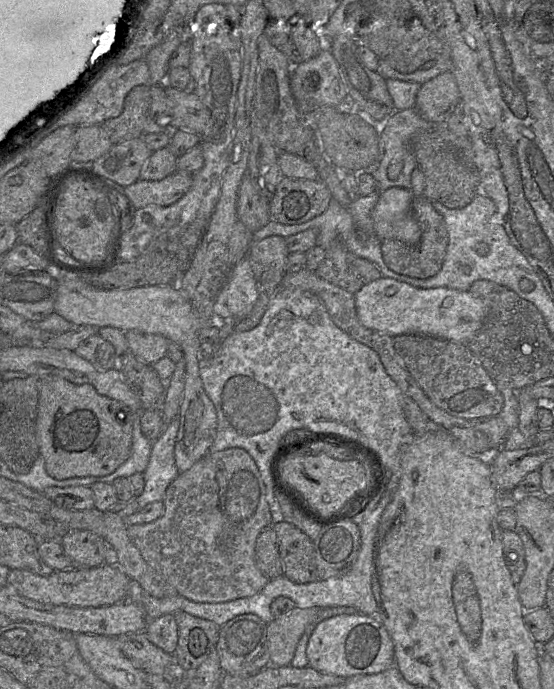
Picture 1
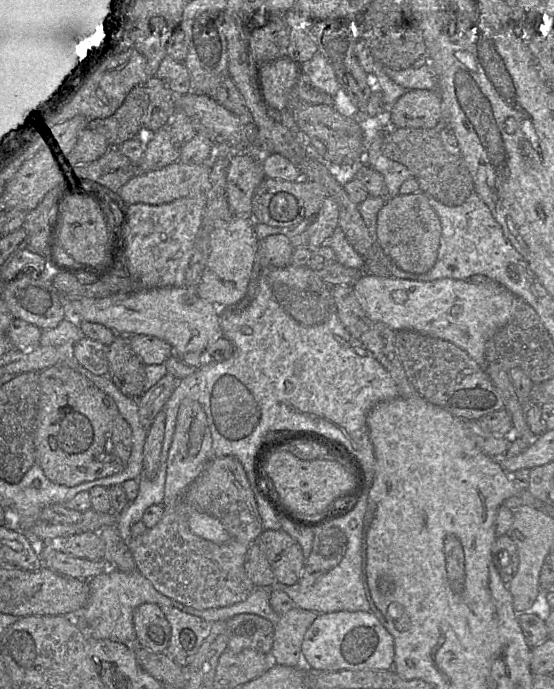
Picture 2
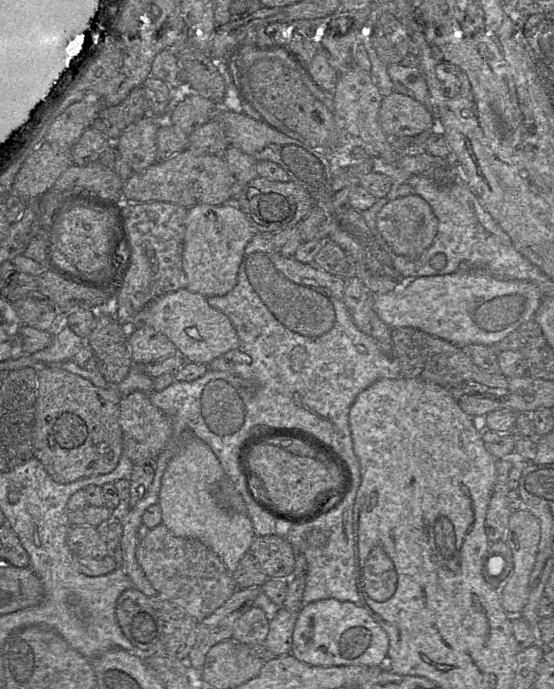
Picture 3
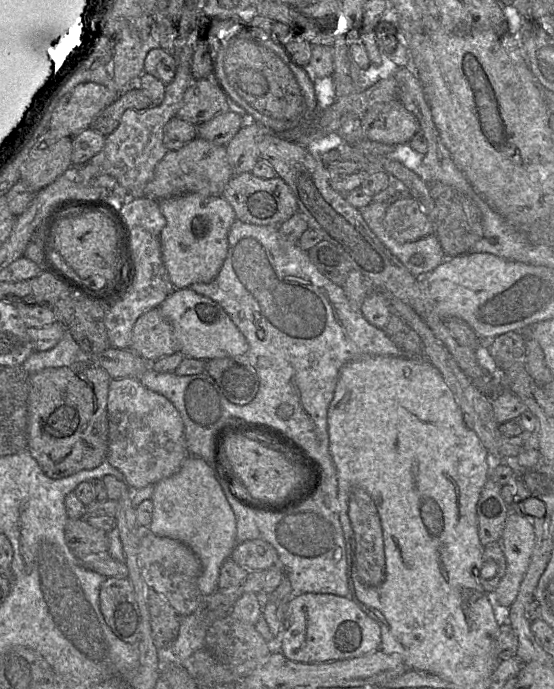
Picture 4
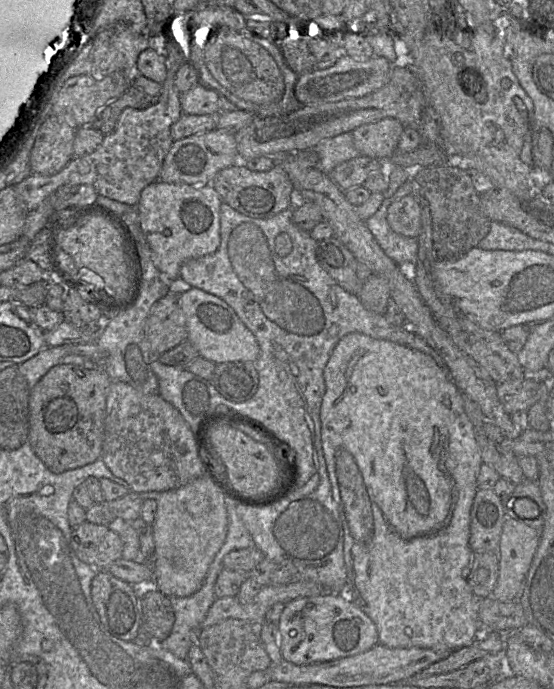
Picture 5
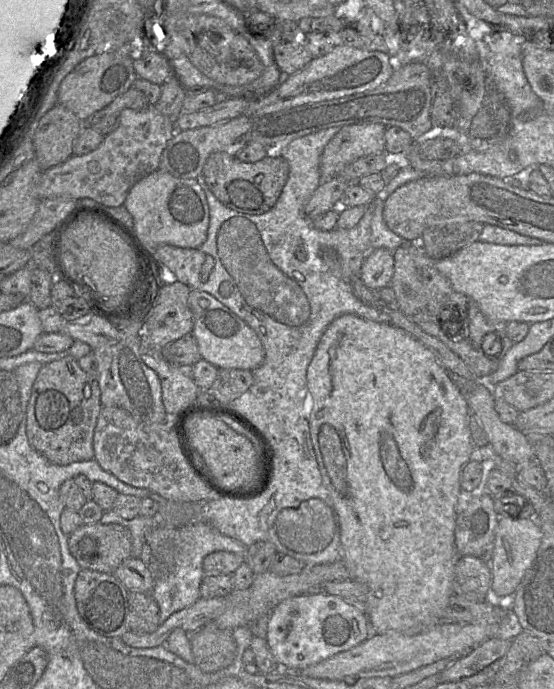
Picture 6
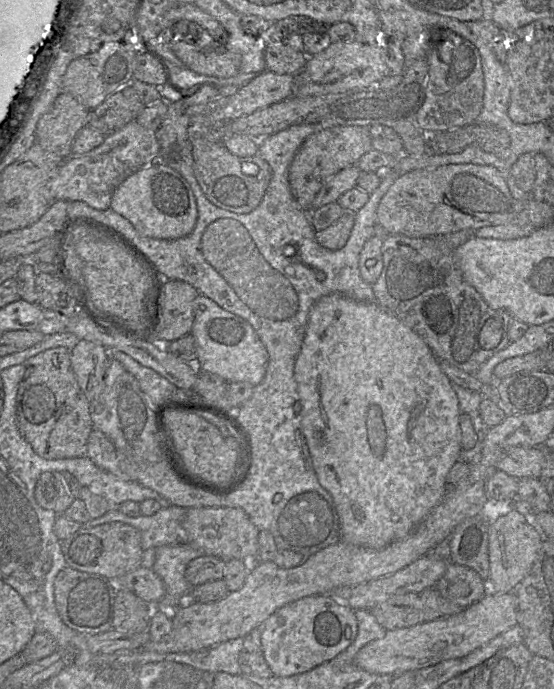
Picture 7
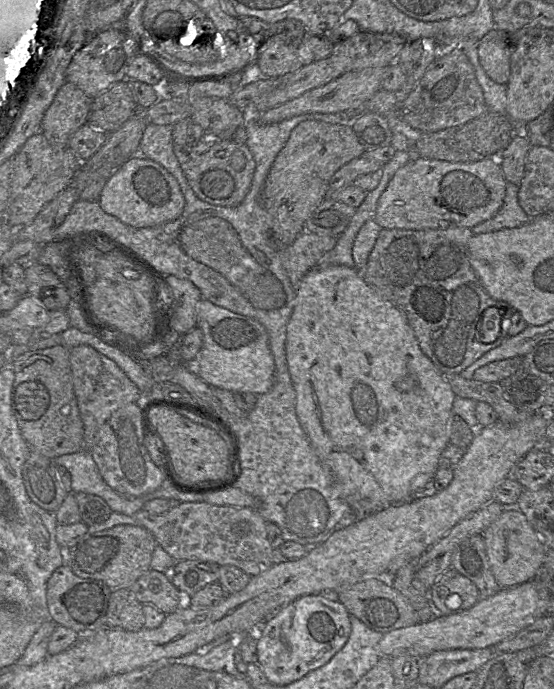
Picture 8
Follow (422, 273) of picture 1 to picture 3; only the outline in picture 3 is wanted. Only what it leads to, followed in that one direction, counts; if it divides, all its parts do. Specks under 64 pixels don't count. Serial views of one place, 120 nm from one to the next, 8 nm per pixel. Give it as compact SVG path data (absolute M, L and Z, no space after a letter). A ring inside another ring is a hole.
M412 193L388 201L376 215L376 226L396 254L415 260L432 245L437 234L438 219L426 201Z

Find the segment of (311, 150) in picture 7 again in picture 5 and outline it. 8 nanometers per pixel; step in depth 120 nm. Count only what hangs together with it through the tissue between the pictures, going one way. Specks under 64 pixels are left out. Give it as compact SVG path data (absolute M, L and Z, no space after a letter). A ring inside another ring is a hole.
M395 118L362 124L351 131L354 147L360 156L389 157L397 149L404 128Z

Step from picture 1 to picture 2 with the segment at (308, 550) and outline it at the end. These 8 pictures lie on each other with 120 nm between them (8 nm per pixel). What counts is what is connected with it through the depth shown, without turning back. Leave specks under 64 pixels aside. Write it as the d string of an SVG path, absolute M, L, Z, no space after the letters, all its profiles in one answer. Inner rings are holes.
M264 529L257 542L269 561L275 581L285 585L297 584L305 564L299 543L282 529Z

